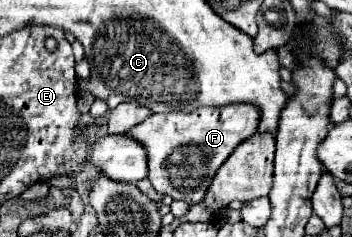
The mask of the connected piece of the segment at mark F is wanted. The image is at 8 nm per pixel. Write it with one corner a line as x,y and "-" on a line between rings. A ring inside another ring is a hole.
223,106
223,110
211,110
203,108
195,114
151,114
145,122
139,126
133,126
125,136
139,142
147,152
147,168
149,168
149,180
153,188
161,194
169,194
173,200
183,200
187,204
197,204
203,200
203,194
215,174
215,170
229,158
229,154
235,150
239,142
255,134
255,126
259,124
259,112
255,112
253,106
-
175,150
185,150
185,162
169,162
169,156

